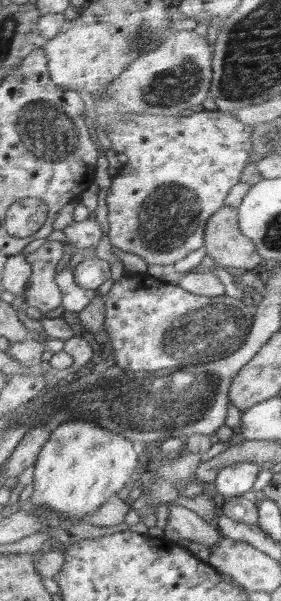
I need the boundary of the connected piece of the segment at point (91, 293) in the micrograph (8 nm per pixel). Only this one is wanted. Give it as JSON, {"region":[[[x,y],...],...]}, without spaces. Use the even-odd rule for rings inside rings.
{"region":[[[65,266],[57,275],[56,282],[63,291],[63,308],[66,311],[82,313],[89,306],[89,302],[95,299],[99,293],[97,290],[82,288],[75,279],[73,270]]]}

